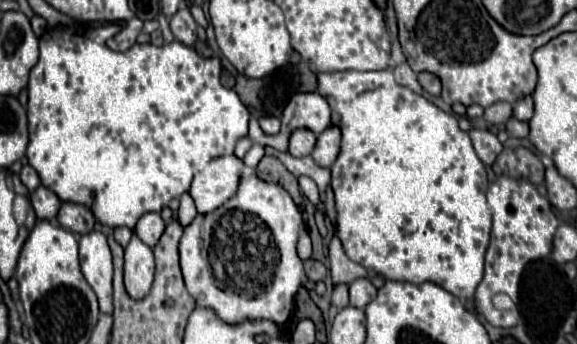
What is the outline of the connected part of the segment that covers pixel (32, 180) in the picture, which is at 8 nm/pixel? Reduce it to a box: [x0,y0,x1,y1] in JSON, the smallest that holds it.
[20,165,40,191]

